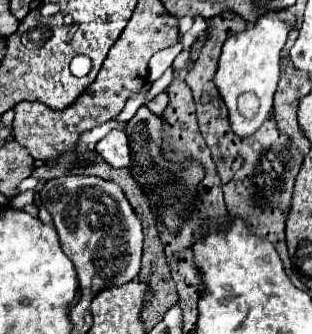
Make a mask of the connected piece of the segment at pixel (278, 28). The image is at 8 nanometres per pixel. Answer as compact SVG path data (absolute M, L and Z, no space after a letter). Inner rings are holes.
M262 16L262 18L258 18L256 26L246 28L244 32L228 38L228 42L222 48L222 56L218 62L218 72L214 76L214 82L220 90L220 96L224 98L226 106L228 106L228 110L230 110L230 128L240 138L252 136L272 116L274 92L276 92L278 80L280 80L280 52L286 44L288 32L290 32L290 24L286 20ZM244 92L254 92L260 100L260 112L252 120L246 120L238 112L238 106L236 106L238 96Z

